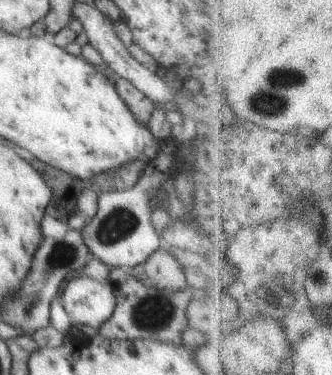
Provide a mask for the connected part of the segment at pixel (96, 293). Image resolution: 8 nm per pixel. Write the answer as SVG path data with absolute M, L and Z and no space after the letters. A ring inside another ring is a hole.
M85 274L70 277L59 294L72 323L99 328L113 316L116 309L113 282L97 282Z

